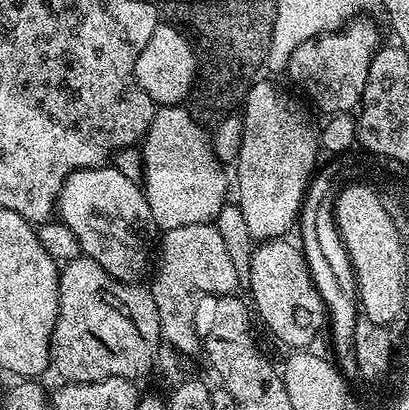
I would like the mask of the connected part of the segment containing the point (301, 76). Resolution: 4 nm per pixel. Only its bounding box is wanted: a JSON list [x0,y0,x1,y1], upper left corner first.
[285,17,380,116]

